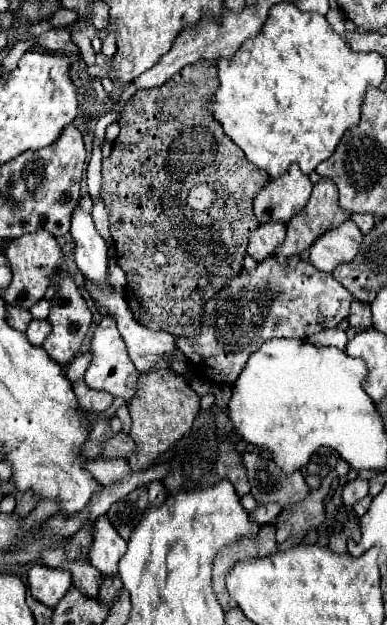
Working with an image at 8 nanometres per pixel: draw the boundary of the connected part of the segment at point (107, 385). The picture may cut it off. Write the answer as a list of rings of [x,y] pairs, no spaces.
[[[107,316],[101,320],[101,324],[93,332],[91,354],[93,354],[93,360],[91,360],[91,364],[89,364],[87,372],[85,372],[87,386],[91,386],[93,390],[103,390],[103,392],[109,392],[113,396],[121,396],[125,400],[131,400],[135,396],[135,380],[137,380],[139,372],[135,370],[133,362],[127,356],[125,342],[121,340],[121,336],[117,332],[115,322],[111,318],[107,318]]]

